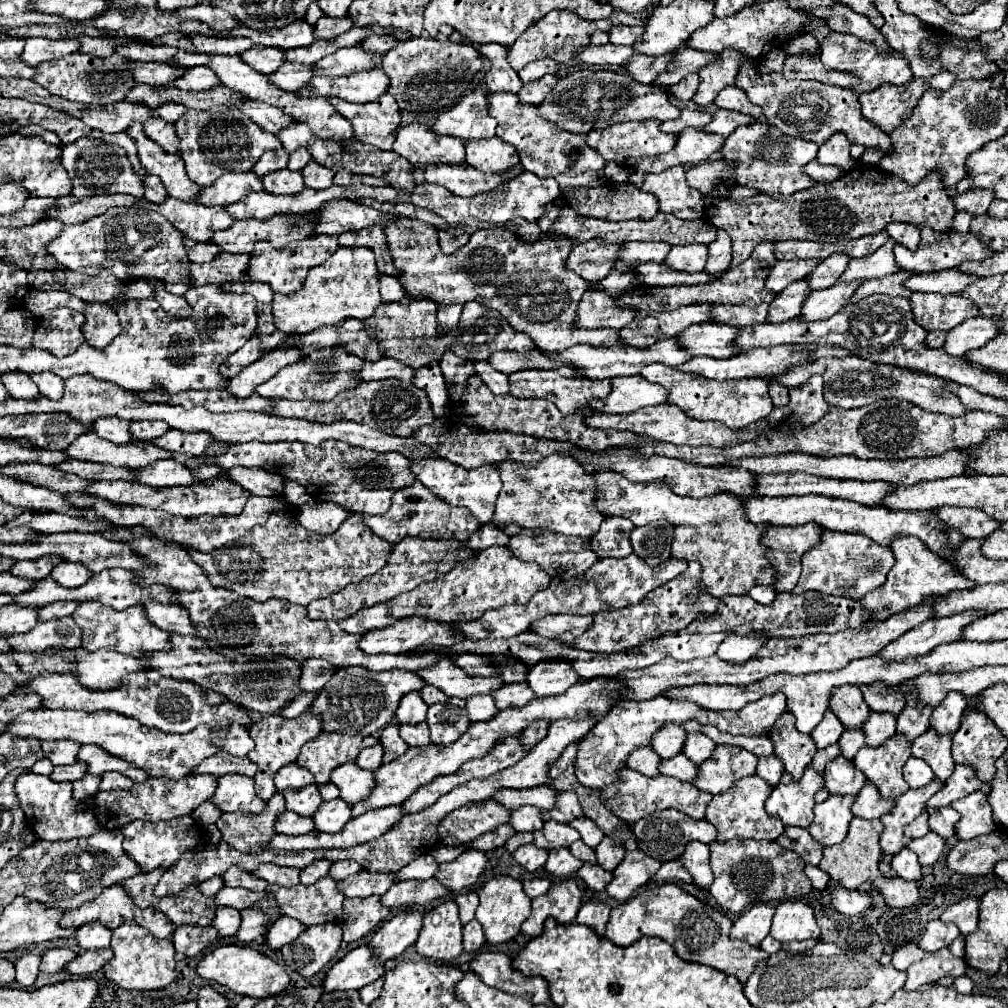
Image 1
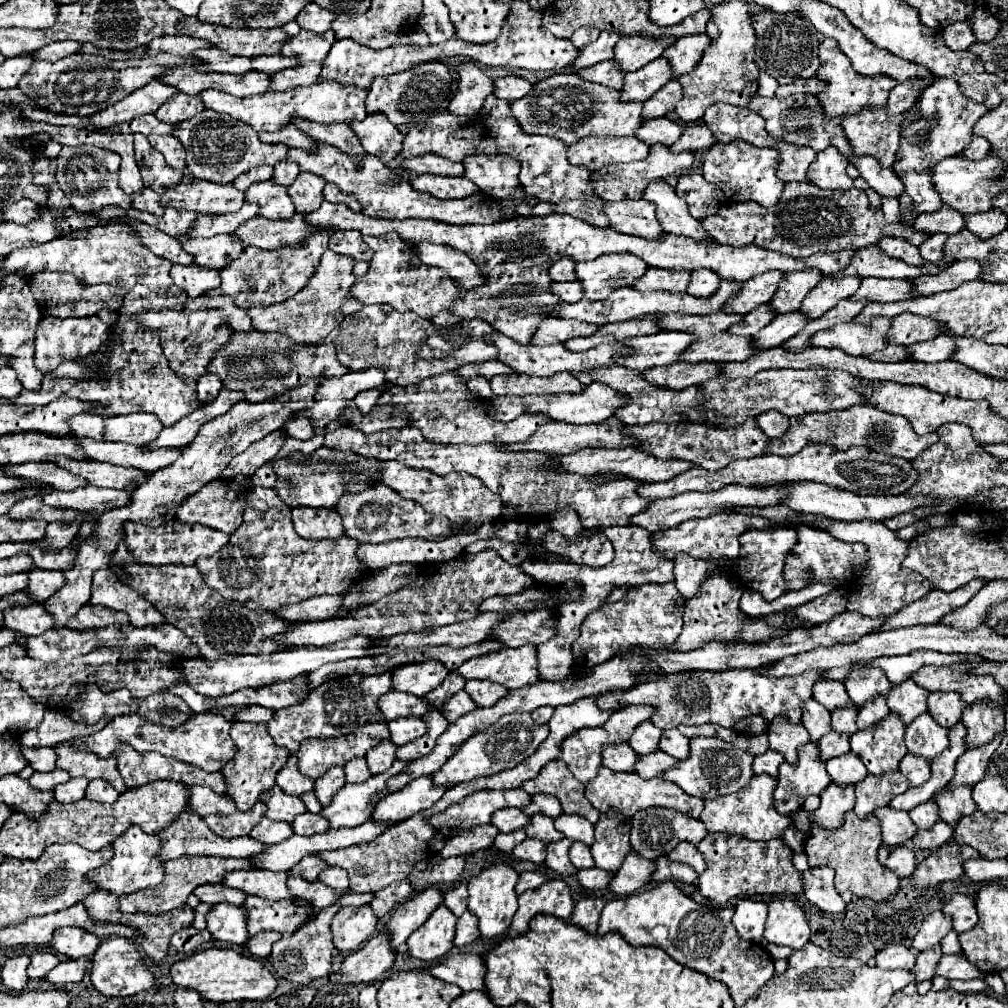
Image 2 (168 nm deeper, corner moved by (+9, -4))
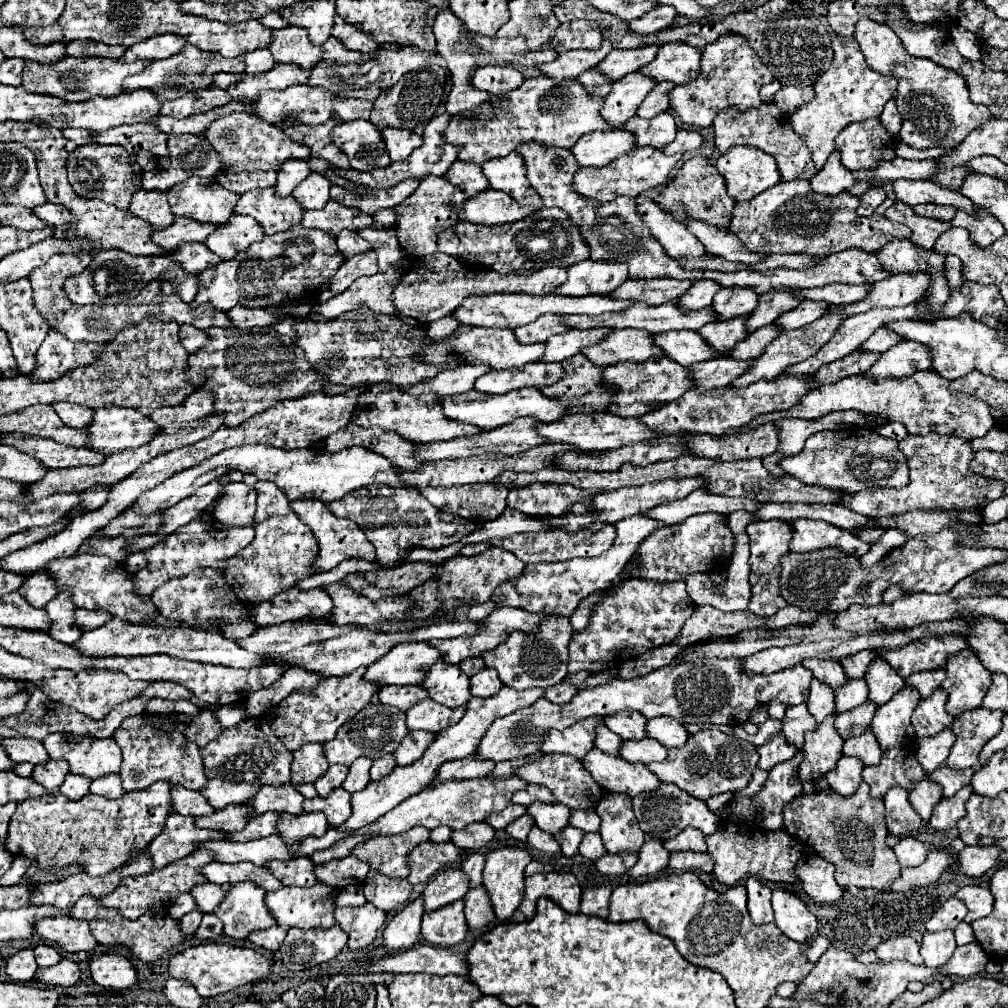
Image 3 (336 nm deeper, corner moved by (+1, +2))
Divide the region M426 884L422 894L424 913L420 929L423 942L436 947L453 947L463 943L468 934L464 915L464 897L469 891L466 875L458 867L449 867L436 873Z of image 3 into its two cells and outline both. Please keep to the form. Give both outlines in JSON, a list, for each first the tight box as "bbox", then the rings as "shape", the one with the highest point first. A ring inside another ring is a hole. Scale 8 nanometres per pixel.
[{"bbox":[422,867,469,912],"shape":[[[458,867],[436,873],[426,884],[422,894],[424,912],[432,912],[462,900],[469,891],[466,875]]]},{"bbox":[420,899,468,947],"shape":[[[464,899],[432,912],[424,912],[420,934],[423,942],[436,947],[453,947],[463,943],[468,927],[464,915]]]}]

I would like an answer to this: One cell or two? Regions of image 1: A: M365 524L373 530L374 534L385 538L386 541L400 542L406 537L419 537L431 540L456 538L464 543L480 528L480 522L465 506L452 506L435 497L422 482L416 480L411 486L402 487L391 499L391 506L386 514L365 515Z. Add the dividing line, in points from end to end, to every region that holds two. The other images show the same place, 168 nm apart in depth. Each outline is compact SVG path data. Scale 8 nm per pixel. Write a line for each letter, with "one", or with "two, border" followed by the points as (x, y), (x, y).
A: one

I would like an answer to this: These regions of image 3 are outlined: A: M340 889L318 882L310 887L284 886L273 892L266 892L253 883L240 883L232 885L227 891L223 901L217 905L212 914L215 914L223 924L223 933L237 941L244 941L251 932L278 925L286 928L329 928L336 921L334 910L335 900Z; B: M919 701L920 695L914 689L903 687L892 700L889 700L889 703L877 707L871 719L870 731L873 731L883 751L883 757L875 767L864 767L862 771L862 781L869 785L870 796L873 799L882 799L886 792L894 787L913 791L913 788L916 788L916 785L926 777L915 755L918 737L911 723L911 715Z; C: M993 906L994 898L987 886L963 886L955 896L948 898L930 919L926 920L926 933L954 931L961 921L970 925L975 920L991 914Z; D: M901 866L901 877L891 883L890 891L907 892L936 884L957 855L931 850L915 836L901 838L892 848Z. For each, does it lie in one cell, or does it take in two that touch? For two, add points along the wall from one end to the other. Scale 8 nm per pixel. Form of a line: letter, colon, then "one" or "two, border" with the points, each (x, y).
A: two, border (266, 892), (263, 897), (264, 905), (276, 924)
B: two, border (914, 748), (893, 746), (883, 751)
C: two, border (954, 896), (967, 908), (964, 920)
D: two, border (928, 849), (921, 863), (902, 869)

